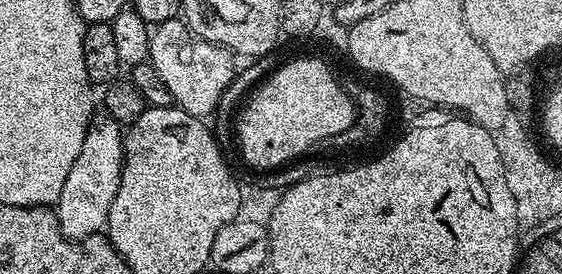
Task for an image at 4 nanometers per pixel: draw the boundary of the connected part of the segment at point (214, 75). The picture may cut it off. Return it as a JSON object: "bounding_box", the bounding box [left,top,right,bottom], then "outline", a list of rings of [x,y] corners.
{"bounding_box":[148,17,237,119],"outline":[[[179,17],[159,23],[151,31],[151,36],[148,61],[170,90],[173,103],[190,116],[207,119],[207,114],[215,112],[216,105],[223,100],[224,93],[236,78],[237,55],[218,44],[202,40],[202,36],[194,33]]]}

